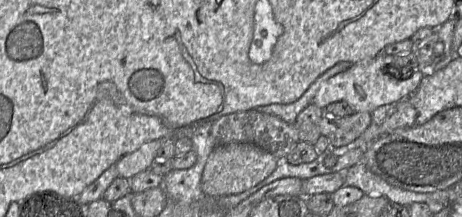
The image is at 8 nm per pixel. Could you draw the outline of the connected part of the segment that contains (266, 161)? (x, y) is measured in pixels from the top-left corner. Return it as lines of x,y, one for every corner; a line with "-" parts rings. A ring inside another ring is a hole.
253,144
216,145
203,170
202,191
210,200
242,193
267,178
276,169
277,164
277,157

